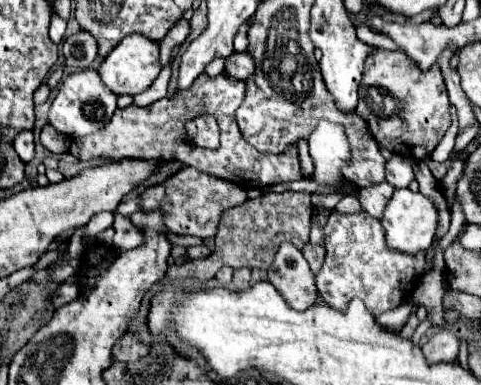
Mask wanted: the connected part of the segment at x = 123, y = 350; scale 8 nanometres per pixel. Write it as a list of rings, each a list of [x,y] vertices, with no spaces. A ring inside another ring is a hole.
[[[130,333],[122,335],[122,337],[116,341],[114,349],[112,349],[116,361],[138,361],[138,359],[144,357],[148,351],[150,351],[150,345],[142,343],[138,337],[134,337],[134,335],[130,335]]]

